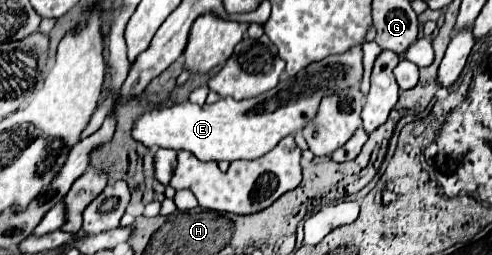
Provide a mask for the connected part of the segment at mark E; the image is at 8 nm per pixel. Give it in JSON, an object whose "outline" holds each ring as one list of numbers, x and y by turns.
{"outline":[[356,45,342,55,330,55,322,61,310,63,296,77,288,77,268,93,252,99,220,99,214,105,202,107,194,103,178,103,168,109,154,109,152,113,144,113,136,121,132,133,134,139,144,143,146,147,168,147,176,151,186,149,194,153,200,161,258,159,274,149,280,139,312,123,318,115,322,97,360,85,362,73,362,47]]}

